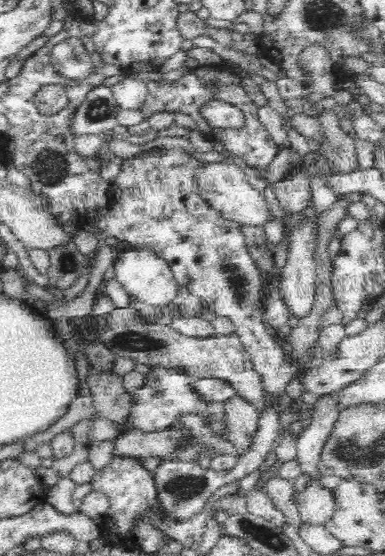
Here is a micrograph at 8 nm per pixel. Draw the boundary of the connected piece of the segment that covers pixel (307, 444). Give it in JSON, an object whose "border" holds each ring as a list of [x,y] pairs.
{"border":[[[320,397],[317,403],[319,403],[319,409],[315,413],[313,423],[296,439],[295,460],[299,466],[300,475],[307,477],[307,485],[315,483],[322,476],[318,466],[321,454],[326,439],[333,432],[335,421],[340,415],[336,409],[330,407],[330,401],[326,401],[323,397]]]}

